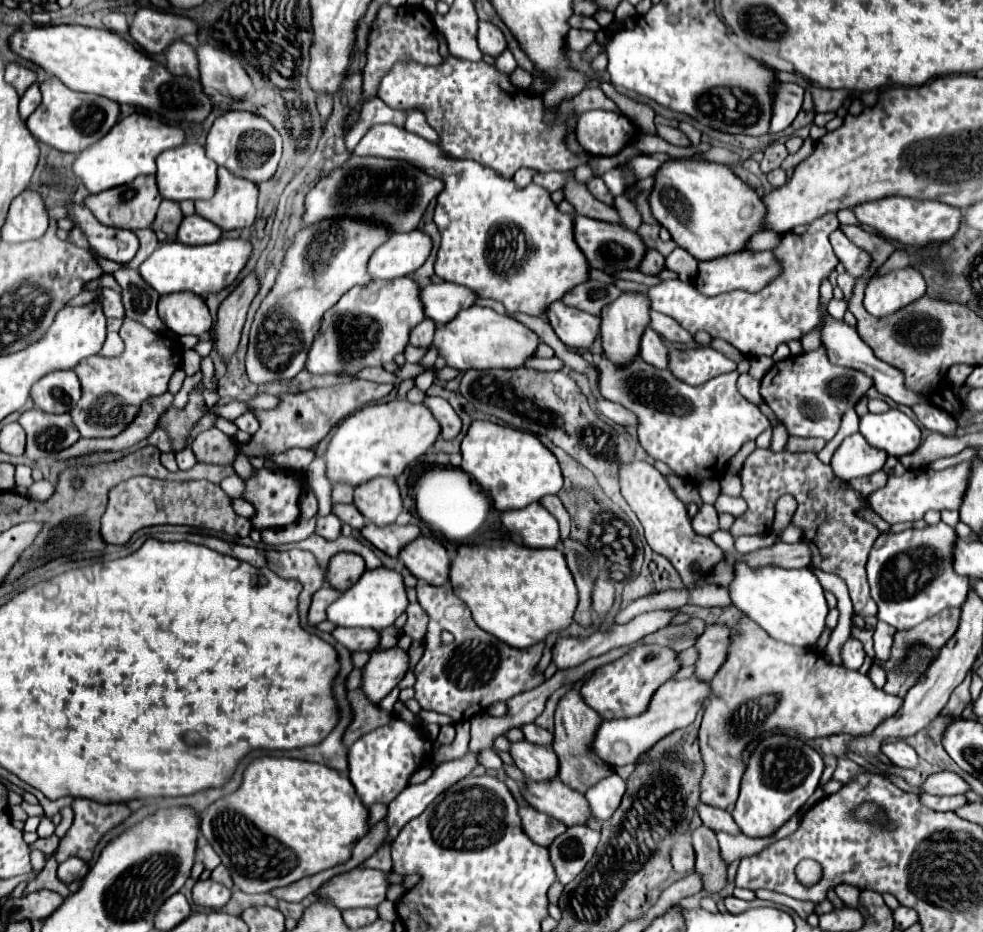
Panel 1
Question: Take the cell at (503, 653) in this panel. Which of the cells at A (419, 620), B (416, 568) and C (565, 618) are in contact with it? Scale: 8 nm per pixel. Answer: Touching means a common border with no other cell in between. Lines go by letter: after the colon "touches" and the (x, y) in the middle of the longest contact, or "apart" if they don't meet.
A: touches (428, 618)
B: touches (432, 584)
C: touches (486, 630)

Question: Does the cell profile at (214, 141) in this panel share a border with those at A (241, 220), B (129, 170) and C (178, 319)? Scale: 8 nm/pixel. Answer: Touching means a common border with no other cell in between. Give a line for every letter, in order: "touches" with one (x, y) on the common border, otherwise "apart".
A: touches (237, 175)
B: apart
C: apart

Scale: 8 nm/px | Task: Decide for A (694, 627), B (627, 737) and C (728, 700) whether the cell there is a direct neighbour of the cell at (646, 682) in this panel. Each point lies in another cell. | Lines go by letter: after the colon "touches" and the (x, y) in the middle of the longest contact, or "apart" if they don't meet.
A: touches (660, 644)
B: touches (642, 712)
C: apart

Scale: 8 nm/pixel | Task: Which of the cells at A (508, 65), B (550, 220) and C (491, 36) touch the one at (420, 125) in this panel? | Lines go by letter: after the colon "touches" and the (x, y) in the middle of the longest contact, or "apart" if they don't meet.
A: apart
B: touches (420, 136)
C: apart

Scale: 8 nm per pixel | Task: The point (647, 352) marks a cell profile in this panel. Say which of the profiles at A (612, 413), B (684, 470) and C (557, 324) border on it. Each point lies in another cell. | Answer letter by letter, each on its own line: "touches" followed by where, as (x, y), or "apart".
A: apart
B: touches (651, 365)
C: apart

